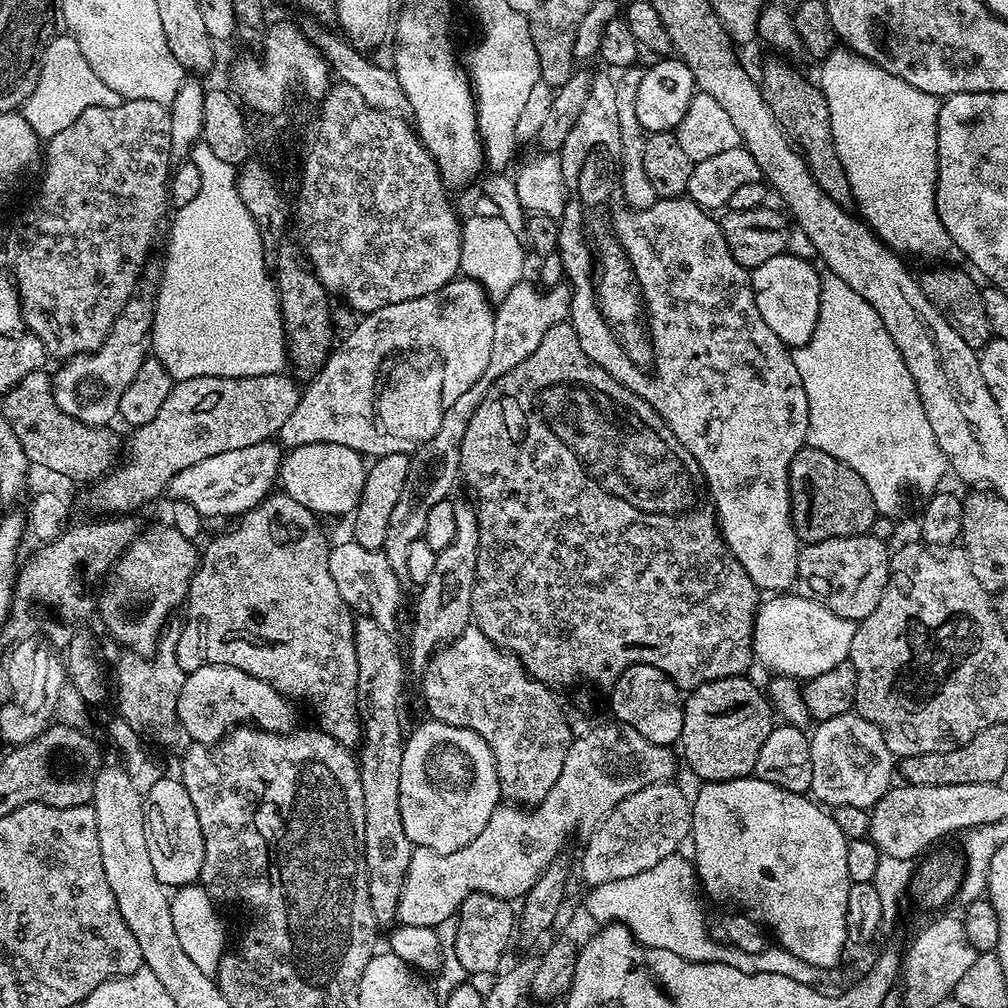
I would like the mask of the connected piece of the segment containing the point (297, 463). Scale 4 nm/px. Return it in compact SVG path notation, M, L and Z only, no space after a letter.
M314 443L291 449L281 463L280 484L298 503L322 516L351 515L363 490L367 469L363 457L353 449L336 443Z

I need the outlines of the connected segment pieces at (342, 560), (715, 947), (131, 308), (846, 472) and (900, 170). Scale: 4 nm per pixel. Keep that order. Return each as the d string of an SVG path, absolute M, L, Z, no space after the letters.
M348 538L345 544L340 544L331 549L328 553L330 562L330 578L334 578L334 586L338 586L338 594L348 603L348 607L360 614L367 614L382 626L382 630L395 633L396 619L400 616L400 579L398 573L391 568L383 551L371 552L366 550L366 546L358 546L356 541Z
M683 854L663 858L656 866L634 874L633 877L608 881L604 885L589 887L588 897L582 901L583 907L593 917L597 925L610 923L625 924L632 931L632 938L647 948L670 950L678 958L698 962L699 964L725 964L739 968L744 966L746 974L783 973L799 984L812 984L817 969L794 958L787 950L779 946L765 947L762 955L752 965L746 950L738 950L732 944L711 940L707 936L708 928L704 925L704 912L698 901L692 897L691 888L697 887L696 870L691 859Z
M133 295L132 299L128 301L119 318L112 323L112 328L108 331L108 337L105 338L104 345L101 348L96 349L95 352L85 352L83 356L65 359L64 365L52 376L54 398L60 409L66 414L70 414L70 418L74 418L91 428L109 427L113 423L111 420L115 421L119 417L120 402L126 386L130 386L130 382L134 380L134 374L138 374L138 370L144 365L144 361L149 359L152 347L154 300L151 295L149 297L140 295Z
M805 446L798 450L798 454L794 454L788 471L788 489L790 490L792 525L796 531L796 539L804 544L826 542L830 538L863 536L873 531L872 523L878 520L874 498L866 482L862 482L862 478L854 470L850 470L850 466L838 462L838 458L817 448Z
M834 50L819 65L820 80L818 87L823 92L824 97L828 99L828 109L830 110L830 130L834 138L834 146L838 150L838 158L844 167L846 178L850 182L852 199L855 207L860 207L859 215L863 217L869 228L888 245L889 248L897 253L921 252L924 256L936 256L939 252L953 251L954 245L946 226L942 226L940 215L936 209L936 123L940 113L941 101L935 96L926 94L908 82L902 82L902 78L892 76L886 69L878 64L866 59L865 56L858 56L854 52L847 50Z

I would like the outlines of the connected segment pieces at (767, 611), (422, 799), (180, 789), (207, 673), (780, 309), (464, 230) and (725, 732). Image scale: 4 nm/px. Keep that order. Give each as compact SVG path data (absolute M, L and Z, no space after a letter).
M776 594L765 599L756 609L756 622L752 625L752 654L772 674L807 682L848 660L850 642L854 642L855 633L853 621L838 618L838 614L826 610L826 606L816 600L807 600L799 594Z
M428 718L425 721L413 732L411 729L404 742L400 775L402 830L406 830L406 838L415 847L429 848L438 854L454 854L454 850L462 850L462 846L474 842L474 838L482 834L482 826L490 822L490 814L494 814L501 803L496 763L492 748L478 734L441 720Z
M162 778L150 786L144 796L144 829L150 863L154 865L154 874L158 874L161 884L175 890L199 881L204 865L204 835L183 780Z
M207 664L184 677L182 694L178 694L178 718L189 741L215 746L233 731L235 724L253 720L257 729L268 734L284 734L292 724L293 705L275 692L266 682L237 668L221 664Z
M781 254L762 262L762 266L751 269L752 289L762 314L762 322L778 336L789 349L795 350L810 342L818 322L820 309L820 278L817 265L812 260L803 260L791 254Z
M499 214L492 216L472 216L464 220L460 229L462 254L460 255L460 272L467 279L475 280L484 288L493 301L499 302L514 290L514 286L525 279L524 252L526 244L522 236L514 234L506 226Z
M742 675L706 682L691 689L683 701L684 717L678 748L684 751L685 762L692 767L694 775L701 776L701 781L737 780L755 773L758 750L762 750L762 742L766 742L774 727L774 709L768 696L761 689L759 692L748 679L747 675Z

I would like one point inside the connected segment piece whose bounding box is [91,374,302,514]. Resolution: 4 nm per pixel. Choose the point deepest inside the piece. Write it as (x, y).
(201, 417)

